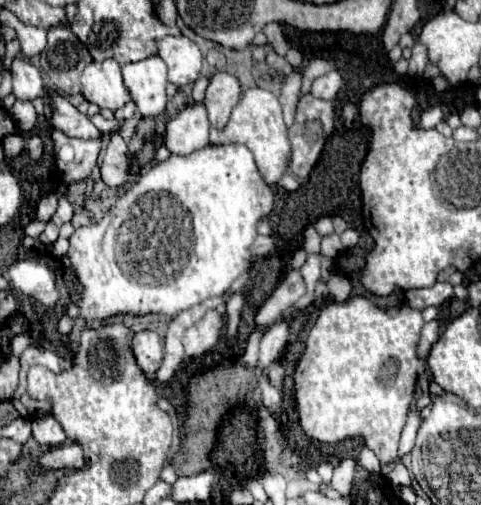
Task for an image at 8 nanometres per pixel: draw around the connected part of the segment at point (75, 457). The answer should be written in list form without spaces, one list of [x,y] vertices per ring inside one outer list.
[[[65,444],[59,448],[51,448],[49,452],[45,452],[39,458],[41,466],[45,466],[47,470],[69,470],[69,468],[81,468],[83,462],[83,450],[79,444]]]

